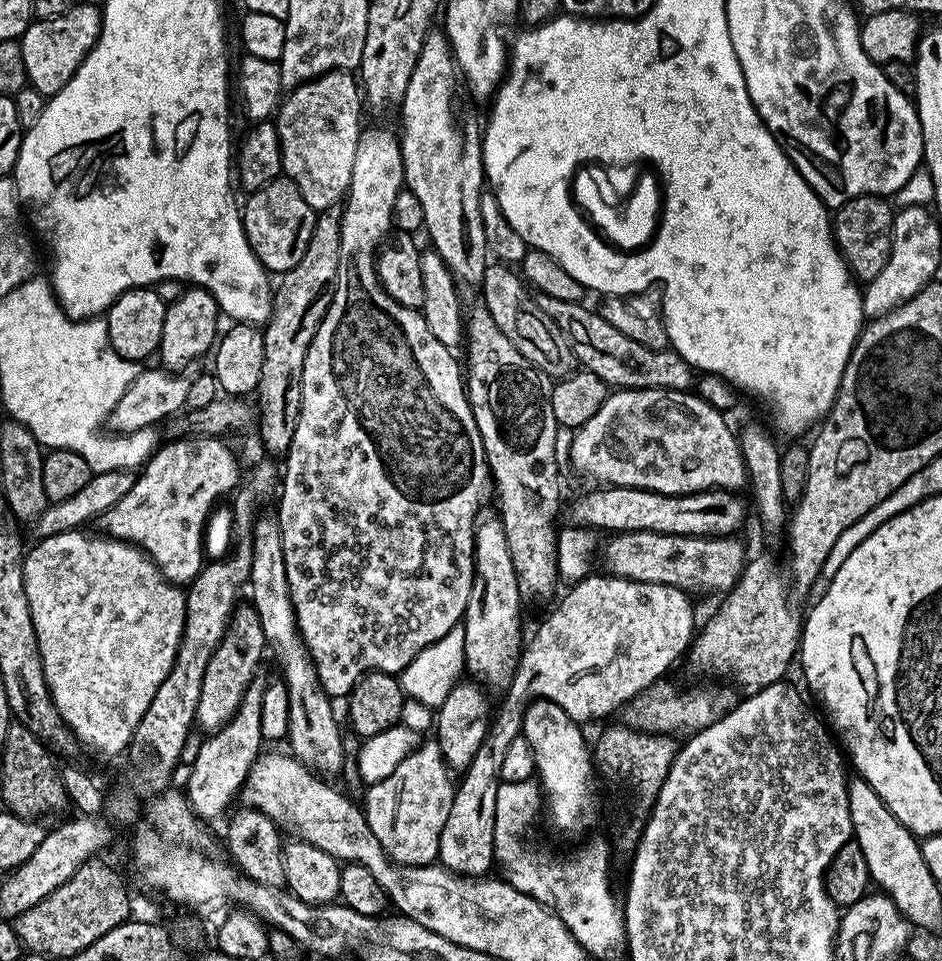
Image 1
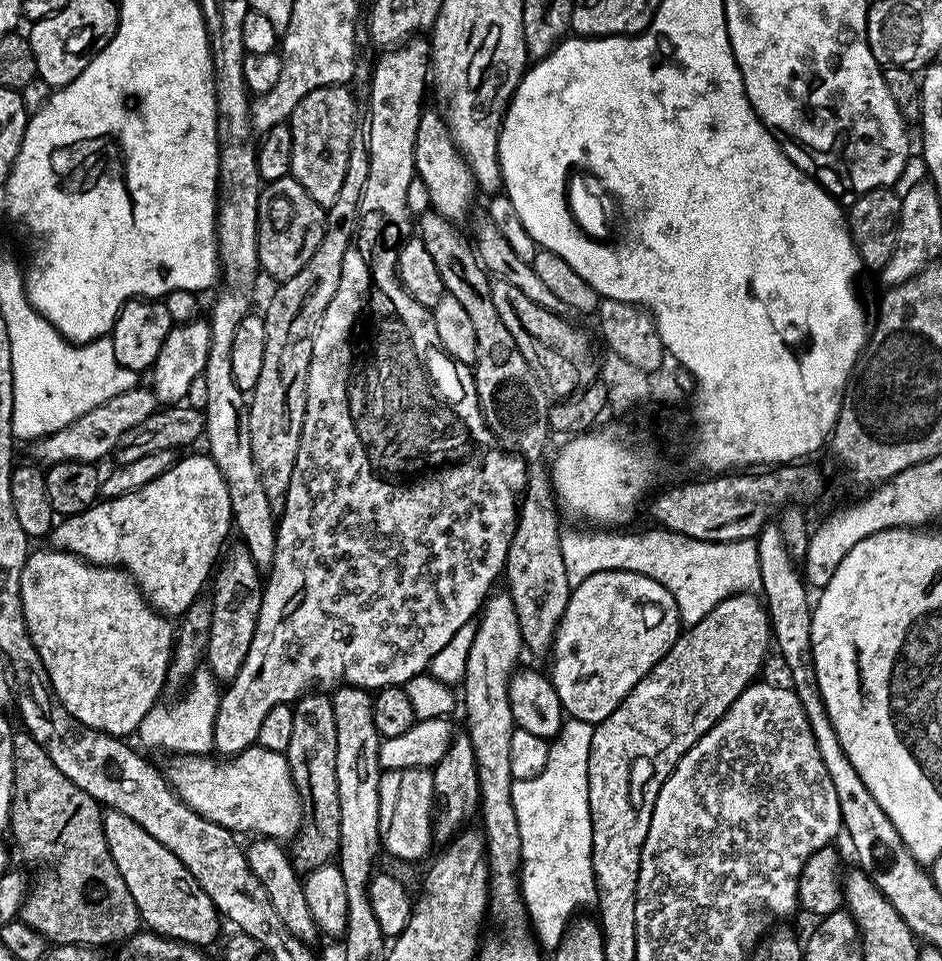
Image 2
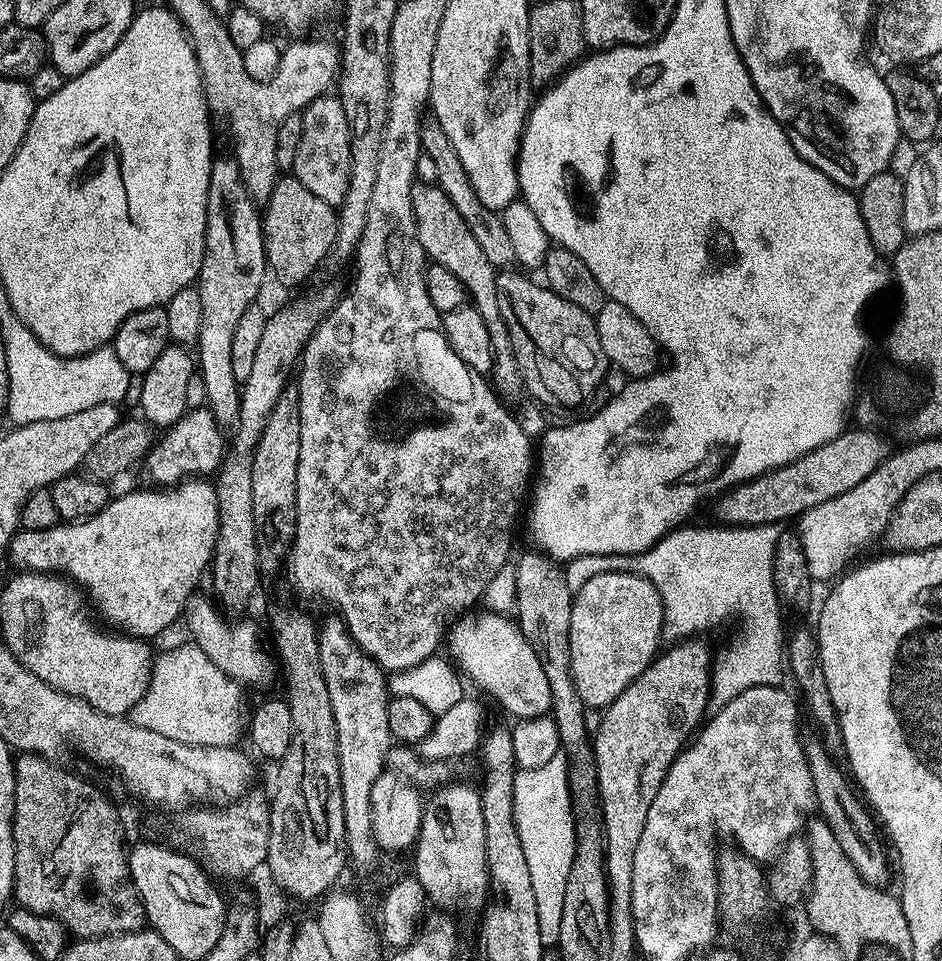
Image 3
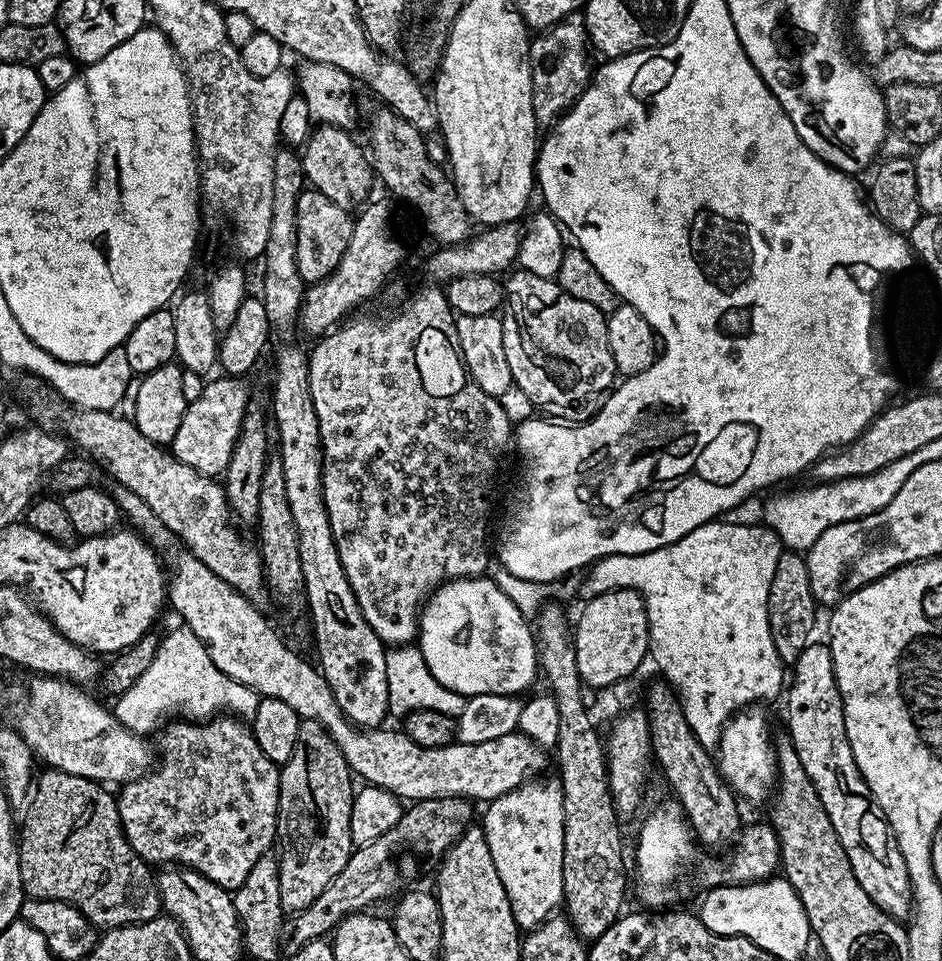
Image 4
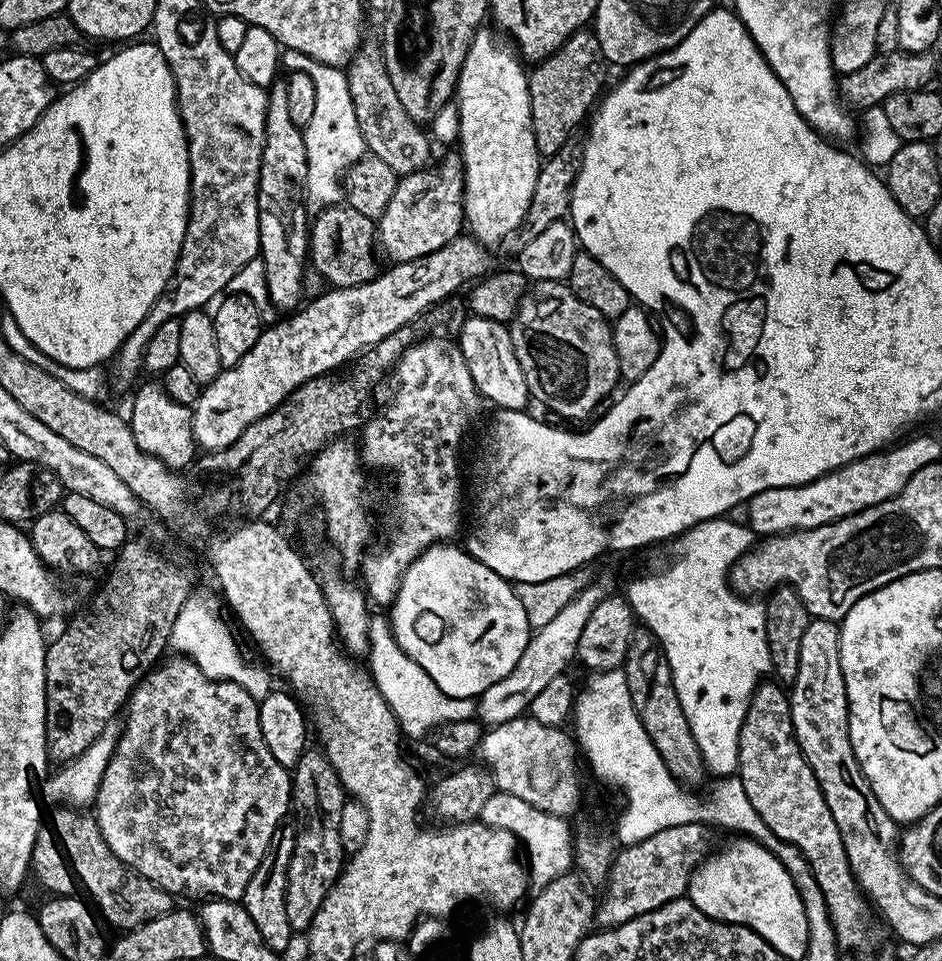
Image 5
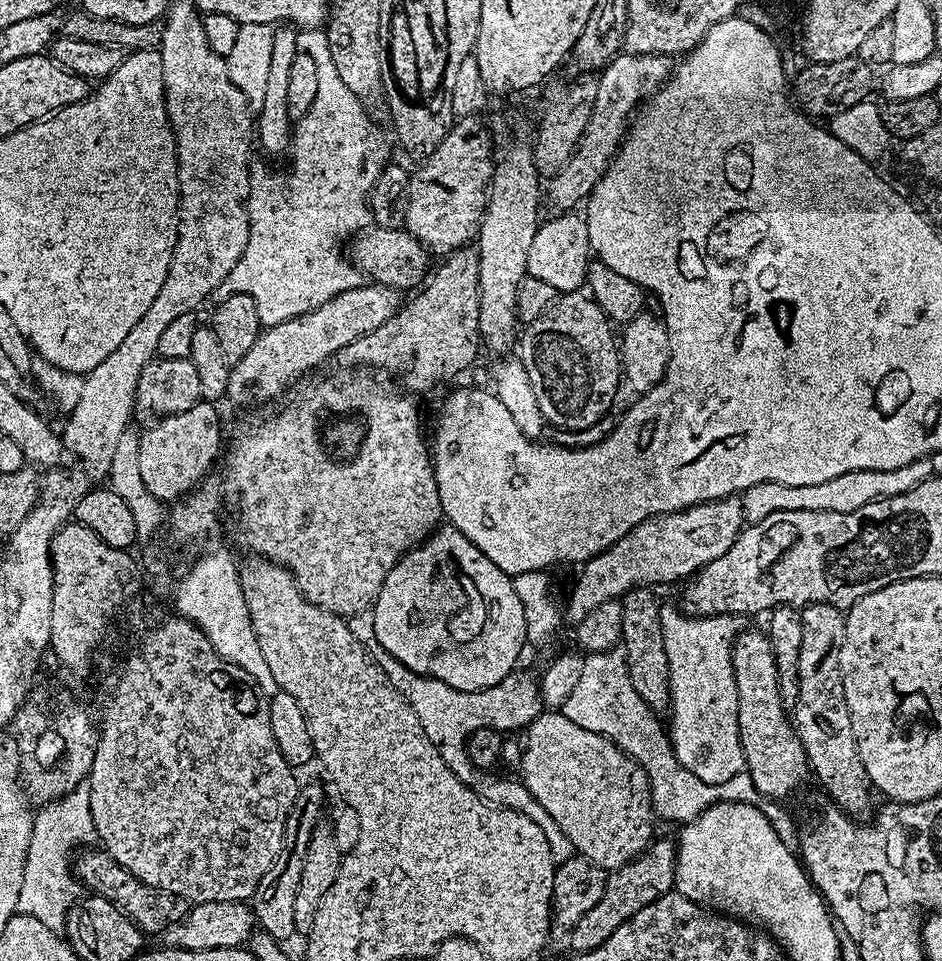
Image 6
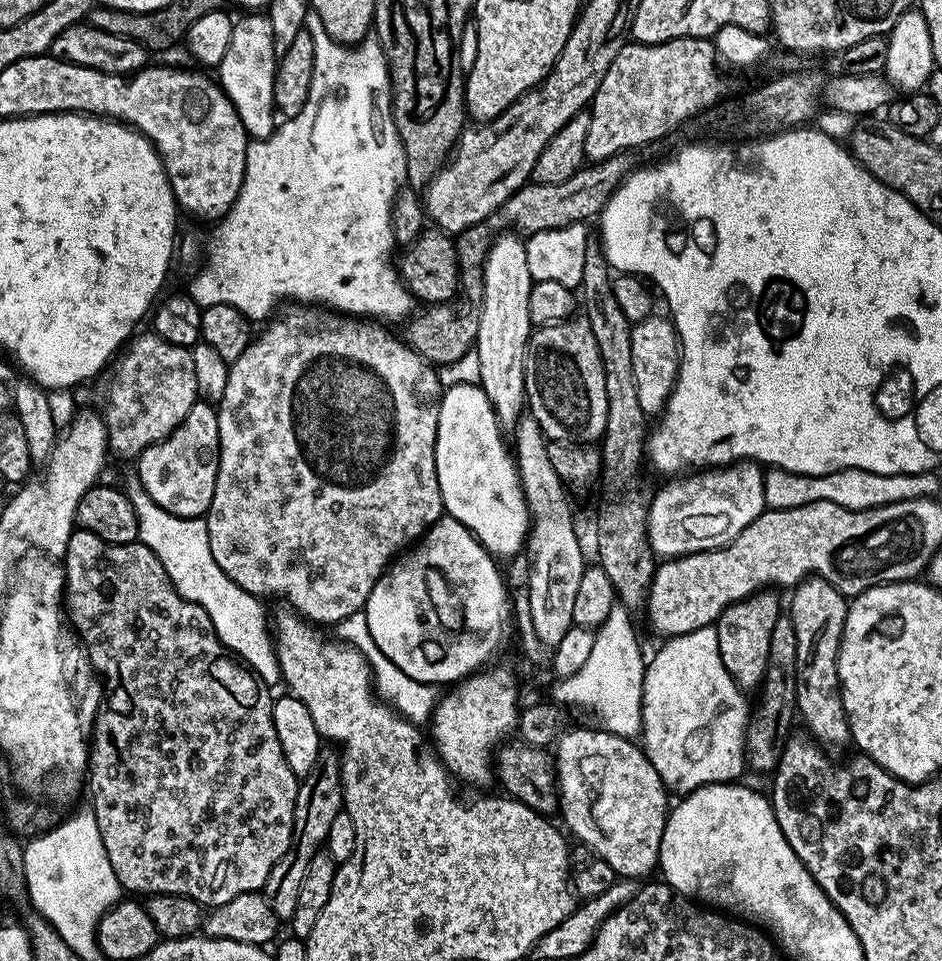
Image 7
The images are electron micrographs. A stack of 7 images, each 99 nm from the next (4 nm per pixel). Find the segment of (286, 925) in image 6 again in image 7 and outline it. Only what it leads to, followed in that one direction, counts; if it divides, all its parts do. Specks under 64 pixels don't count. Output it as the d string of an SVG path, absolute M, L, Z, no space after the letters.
M332 746L321 747L318 762L314 762L314 770L299 781L300 789L296 795L294 806L294 826L290 846L282 858L270 870L270 878L266 878L262 894L268 900L270 910L274 910L276 919L281 922L291 921L294 906L298 906L298 890L302 890L302 877L306 874L306 866L310 866L310 858L325 847L330 825L344 807L342 782L340 781L340 757Z

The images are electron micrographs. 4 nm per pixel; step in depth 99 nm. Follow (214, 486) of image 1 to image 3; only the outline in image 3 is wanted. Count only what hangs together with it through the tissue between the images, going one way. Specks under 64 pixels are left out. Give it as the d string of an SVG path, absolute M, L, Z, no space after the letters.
M188 478L175 486L169 487L167 490L152 491L156 492L128 492L125 496L118 497L117 500L116 497L109 499L106 507L98 514L94 514L94 518L86 518L85 520L77 520L75 522L57 522L53 528L43 528L42 530L25 528L17 531L16 535L12 537L12 541L8 543L6 555L17 564L15 566L17 569L26 572L59 574L71 580L73 584L83 589L87 599L94 605L98 616L98 611L100 611L101 617L99 616L99 619L103 621L105 625L111 626L113 629L119 630L121 633L127 634L133 638L149 638L148 636L156 636L159 632L166 631L179 616L181 619L181 617L185 615L188 601L192 599L194 593L199 589L196 587L199 586L200 579L202 579L203 576L205 579L206 573L209 571L212 562L212 554L216 550L219 520L216 490L207 479Z

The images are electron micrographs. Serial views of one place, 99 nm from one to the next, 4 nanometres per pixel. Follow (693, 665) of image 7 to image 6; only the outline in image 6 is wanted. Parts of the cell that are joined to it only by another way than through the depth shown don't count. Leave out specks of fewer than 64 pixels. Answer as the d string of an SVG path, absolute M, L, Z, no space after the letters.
M664 606L660 609L668 659L672 750L681 766L695 777L712 784L726 782L734 774L745 771L742 742L738 738L738 690L732 673L732 641L742 631L741 621L735 616L694 616L676 608Z

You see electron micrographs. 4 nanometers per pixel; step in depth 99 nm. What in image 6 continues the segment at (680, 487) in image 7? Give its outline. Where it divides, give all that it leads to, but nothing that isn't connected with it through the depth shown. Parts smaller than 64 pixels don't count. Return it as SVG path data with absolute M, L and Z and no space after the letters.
M739 495L708 500L704 504L683 508L681 512L668 512L665 516L643 520L607 550L583 561L581 568L584 569L568 600L569 625L582 623L594 606L623 597L631 588L687 581L714 562L714 558L722 558L722 554L734 546L736 535L745 524L744 506Z

